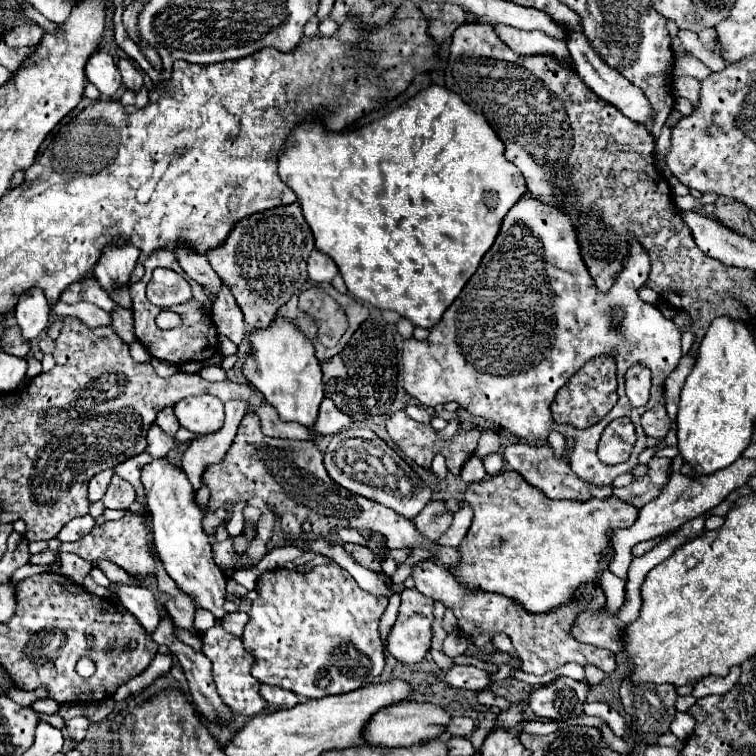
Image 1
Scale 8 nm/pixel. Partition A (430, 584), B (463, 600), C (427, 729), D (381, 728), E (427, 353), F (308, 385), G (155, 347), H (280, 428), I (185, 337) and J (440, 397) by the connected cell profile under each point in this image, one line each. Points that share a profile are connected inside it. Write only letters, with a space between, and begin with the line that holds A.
A B
C D
E J
F
G I
H

